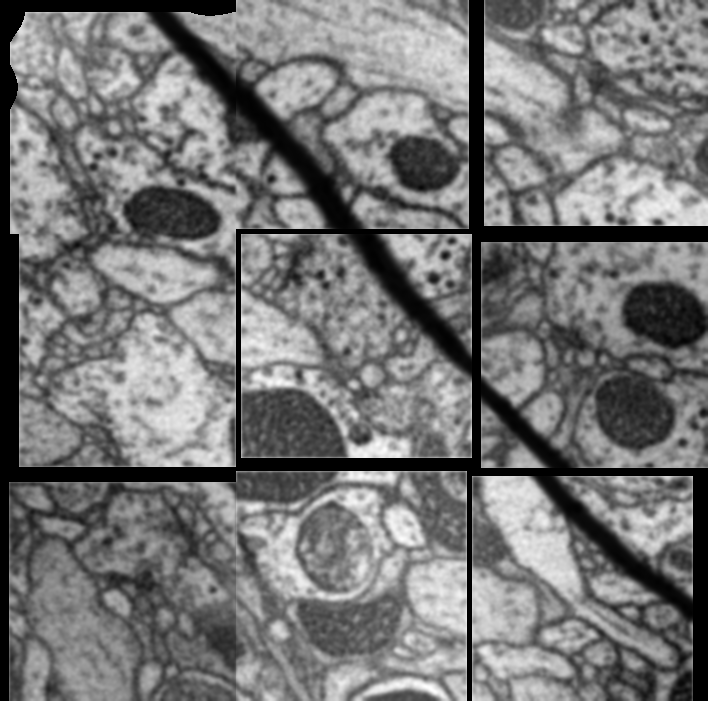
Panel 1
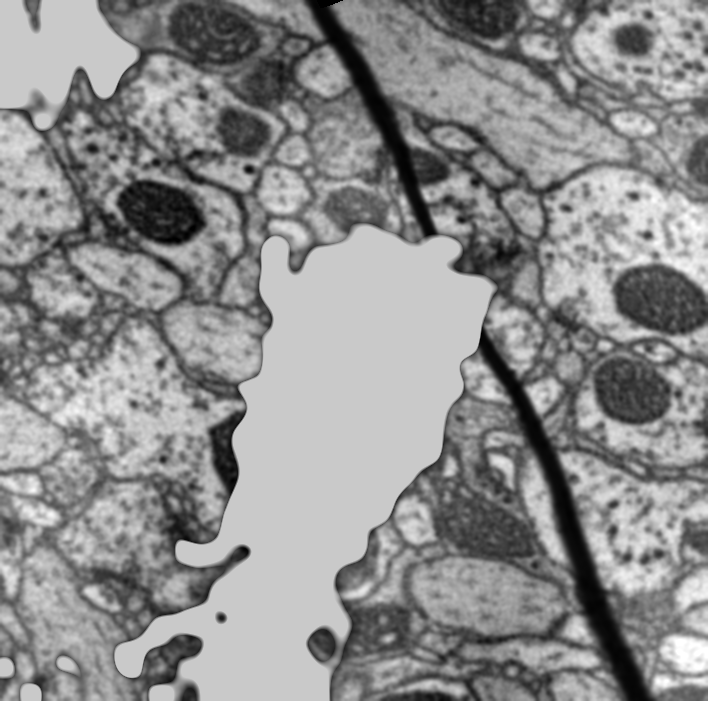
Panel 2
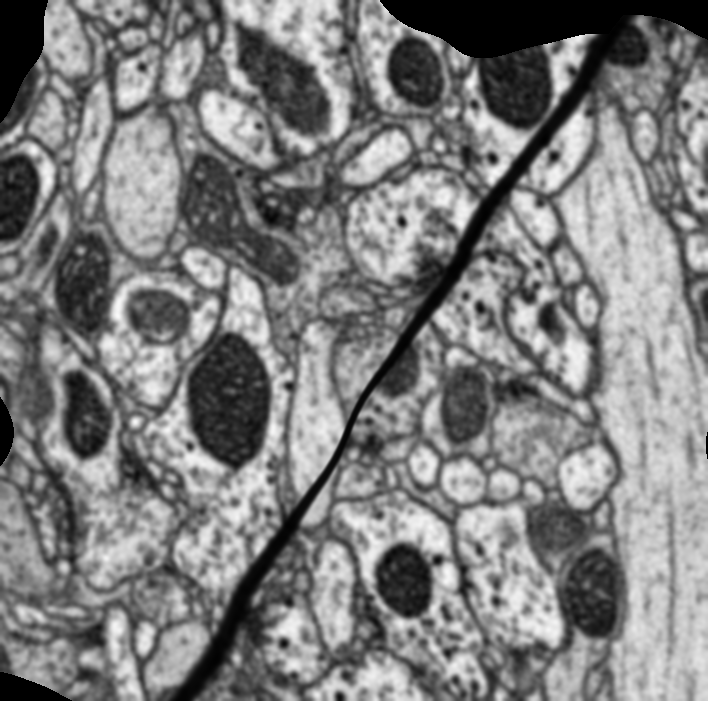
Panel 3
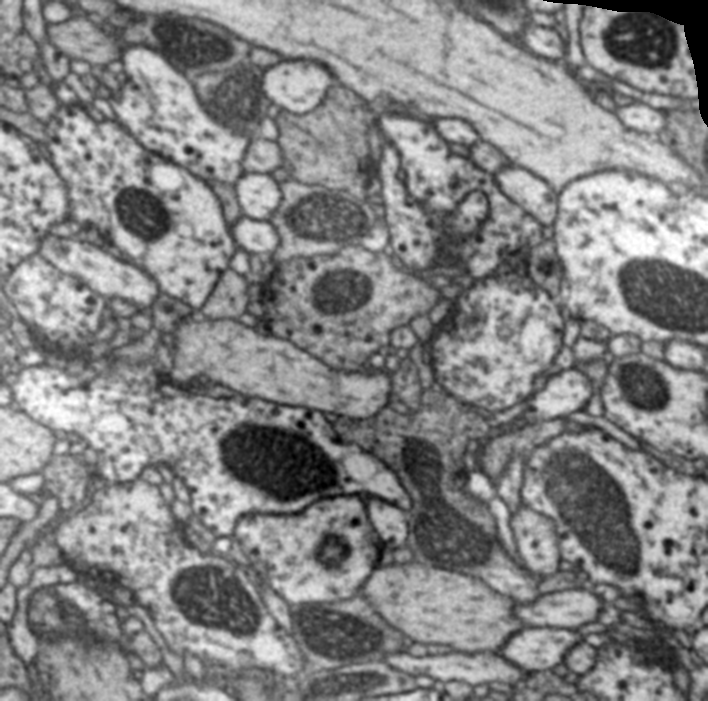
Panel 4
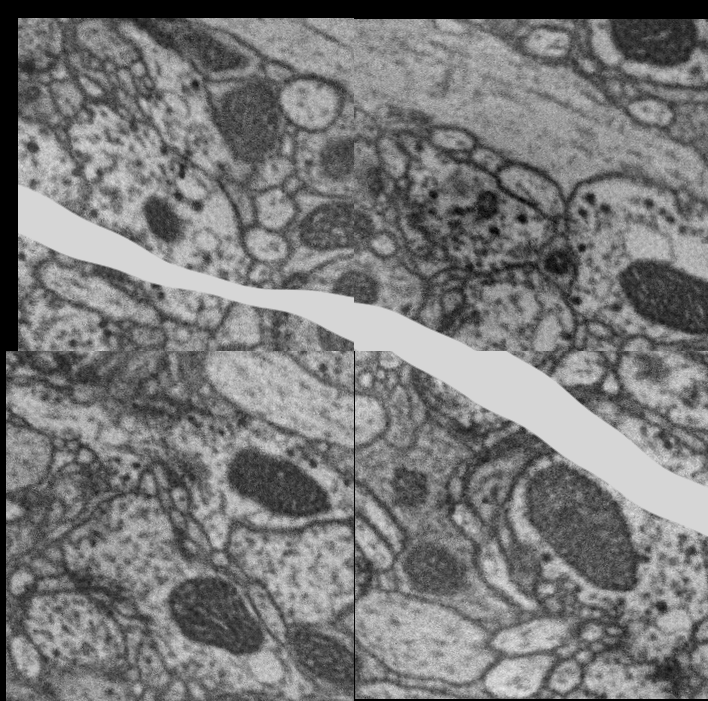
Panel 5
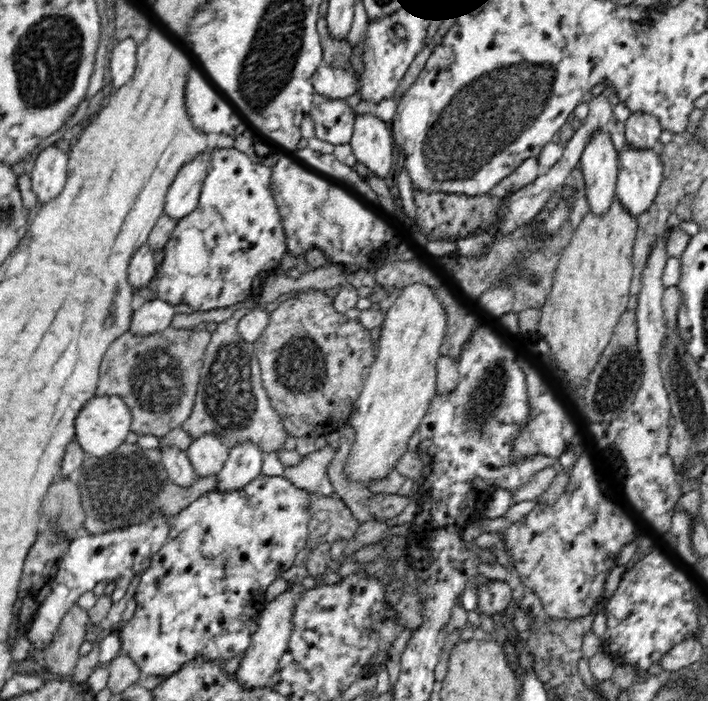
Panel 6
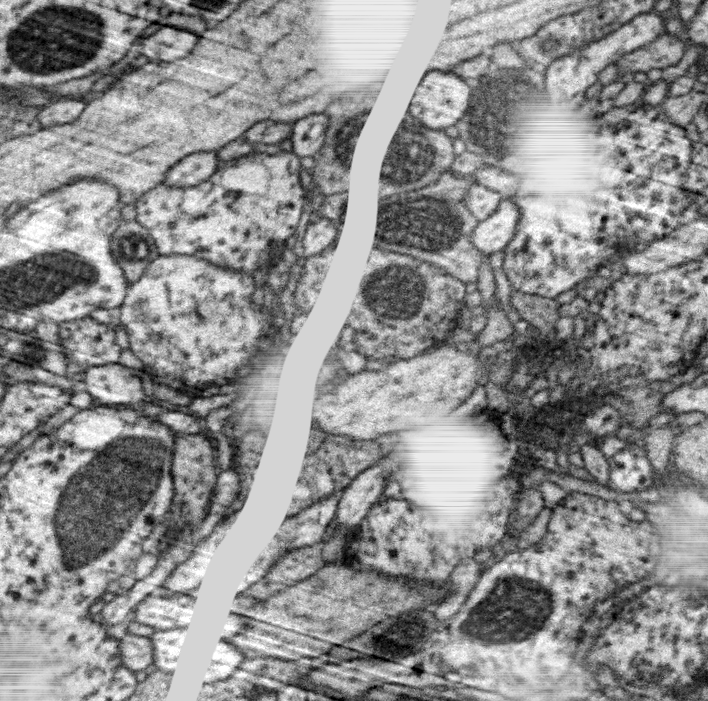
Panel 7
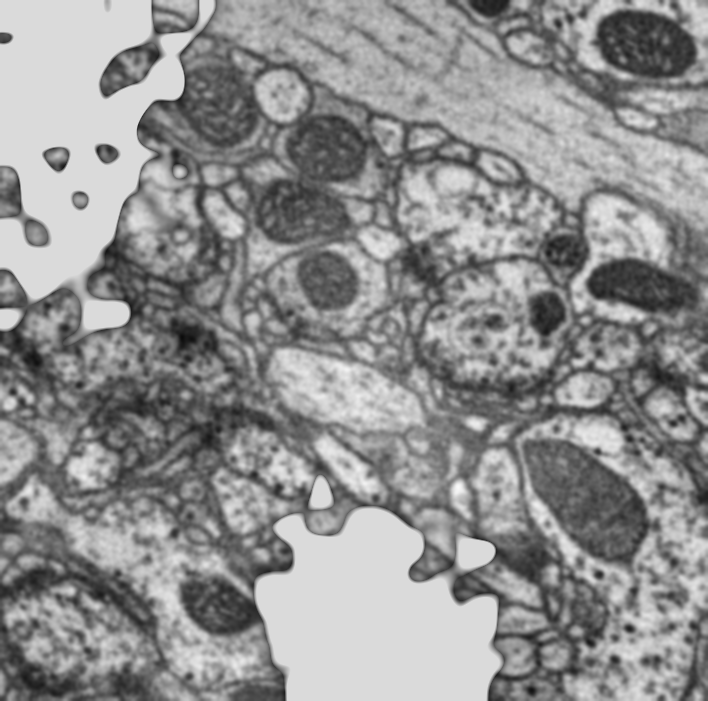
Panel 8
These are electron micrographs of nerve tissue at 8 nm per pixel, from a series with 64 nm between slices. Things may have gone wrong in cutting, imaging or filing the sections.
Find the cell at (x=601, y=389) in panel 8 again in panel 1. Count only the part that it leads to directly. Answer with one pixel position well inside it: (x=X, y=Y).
(x=528, y=509)

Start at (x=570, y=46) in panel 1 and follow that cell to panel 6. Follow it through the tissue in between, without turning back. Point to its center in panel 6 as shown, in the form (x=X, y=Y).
(x=50, y=170)

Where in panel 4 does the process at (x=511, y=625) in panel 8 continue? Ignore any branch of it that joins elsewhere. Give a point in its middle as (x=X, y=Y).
(x=569, y=609)

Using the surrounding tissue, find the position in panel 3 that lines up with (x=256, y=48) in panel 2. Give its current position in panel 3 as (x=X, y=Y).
(x=592, y=547)

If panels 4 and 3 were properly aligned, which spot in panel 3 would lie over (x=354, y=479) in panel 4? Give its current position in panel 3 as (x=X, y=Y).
(x=237, y=316)

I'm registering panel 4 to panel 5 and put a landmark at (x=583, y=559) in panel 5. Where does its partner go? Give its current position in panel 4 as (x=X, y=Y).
(x=592, y=540)

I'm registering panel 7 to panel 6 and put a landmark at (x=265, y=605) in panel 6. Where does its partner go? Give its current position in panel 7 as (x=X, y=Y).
(x=623, y=255)

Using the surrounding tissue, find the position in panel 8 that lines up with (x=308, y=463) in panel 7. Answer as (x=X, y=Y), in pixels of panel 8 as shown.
(x=418, y=455)

